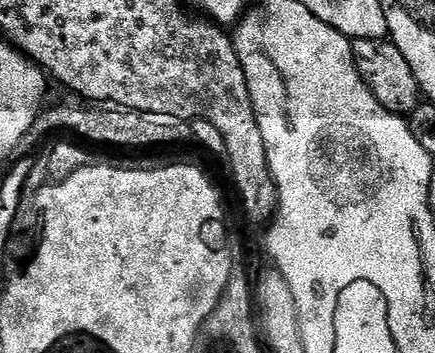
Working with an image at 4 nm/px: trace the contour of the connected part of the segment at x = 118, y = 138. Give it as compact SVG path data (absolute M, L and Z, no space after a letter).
M69 98L63 104L54 104L39 112L34 122L33 135L42 136L45 132L75 132L83 141L91 140L94 144L111 144L114 148L150 148L153 144L178 144L181 140L191 139L190 124L180 118L172 118L172 114L148 114L137 112L131 108L121 108L118 104L105 104L95 100Z

